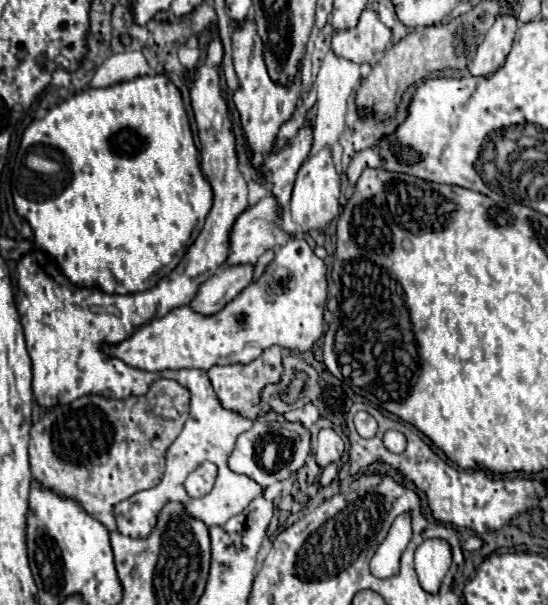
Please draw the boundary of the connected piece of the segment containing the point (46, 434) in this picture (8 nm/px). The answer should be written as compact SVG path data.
M156 380L152 382L146 396L128 396L124 400L114 400L106 396L82 396L70 404L58 404L52 410L46 410L38 422L30 428L30 470L34 480L42 480L46 488L74 498L90 512L94 518L102 520L106 528L116 530L114 506L122 500L128 500L136 492L154 488L164 476L164 454L172 440L180 434L186 422L190 392L174 380Z

